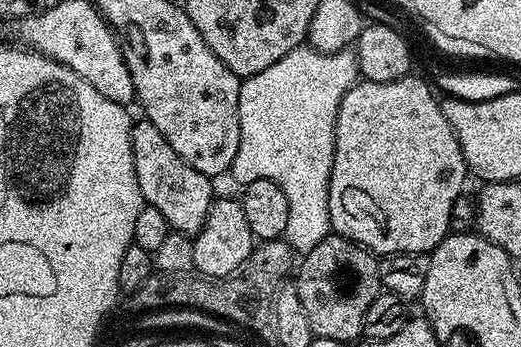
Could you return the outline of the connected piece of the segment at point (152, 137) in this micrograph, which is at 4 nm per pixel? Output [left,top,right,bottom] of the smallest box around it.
[132,120,214,235]

